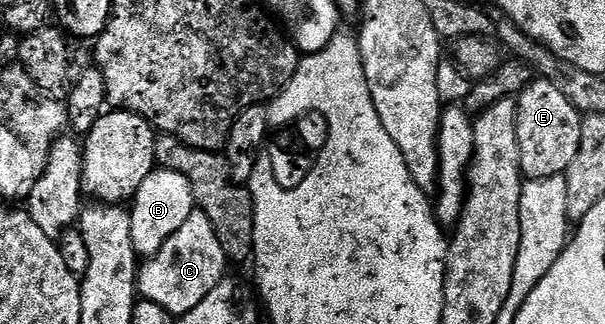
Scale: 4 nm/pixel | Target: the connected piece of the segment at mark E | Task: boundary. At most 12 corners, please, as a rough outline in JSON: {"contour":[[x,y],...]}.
{"contour":[[547,79],[517,96],[526,179],[565,175],[583,116]]}

